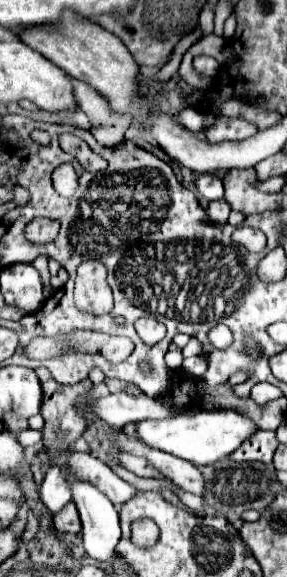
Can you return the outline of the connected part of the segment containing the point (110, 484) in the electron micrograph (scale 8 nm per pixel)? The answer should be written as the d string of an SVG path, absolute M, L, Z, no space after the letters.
M73 452L68 459L78 480L95 484L99 492L103 492L113 504L125 504L127 500L135 498L139 492L119 476L115 476L109 466L89 453Z

